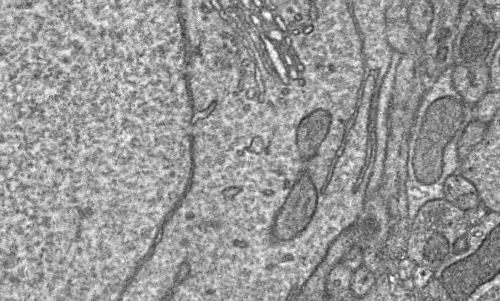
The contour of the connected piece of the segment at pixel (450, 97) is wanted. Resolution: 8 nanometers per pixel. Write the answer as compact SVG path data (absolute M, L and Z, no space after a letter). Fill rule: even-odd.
M445 70L429 84L417 110L409 136L406 188L410 221L415 219L419 209L426 202L445 198L444 182L450 175L459 171L462 161L458 155L458 142L471 121L473 121L473 106L466 103L455 89L451 70Z

